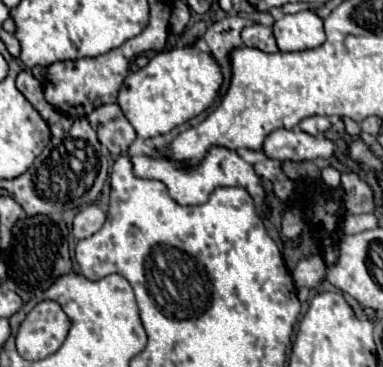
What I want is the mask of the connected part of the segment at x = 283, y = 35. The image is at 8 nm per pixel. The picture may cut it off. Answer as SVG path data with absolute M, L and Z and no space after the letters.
M299 11L277 19L273 35L279 51L305 51L325 41L323 21L313 11Z

